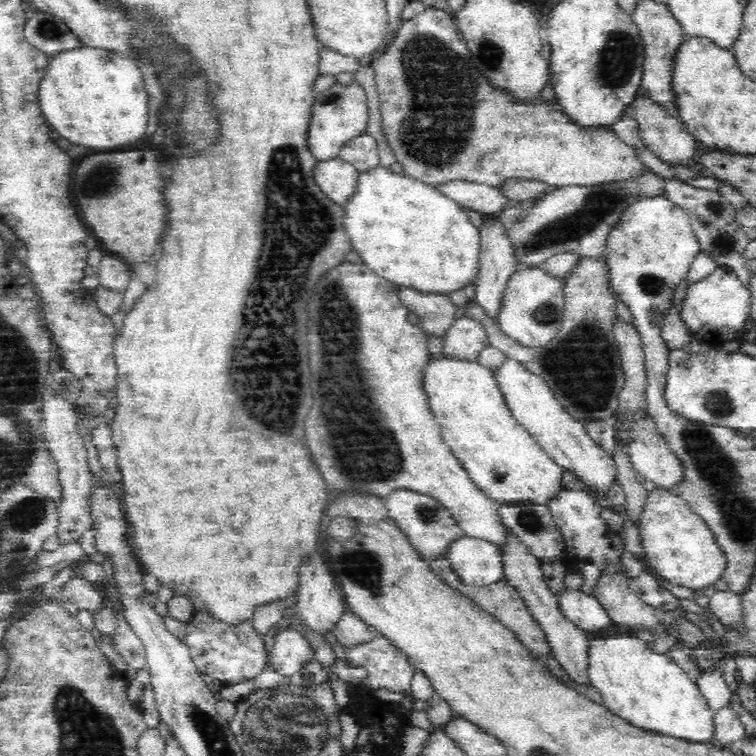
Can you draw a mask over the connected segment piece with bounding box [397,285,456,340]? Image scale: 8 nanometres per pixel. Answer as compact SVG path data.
M401 285L397 288L399 300L418 316L417 326L422 334L444 340L456 320L456 306L449 296L427 295Z

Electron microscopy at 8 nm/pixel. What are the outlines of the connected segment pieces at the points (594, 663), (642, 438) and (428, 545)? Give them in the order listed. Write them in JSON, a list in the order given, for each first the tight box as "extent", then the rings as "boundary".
[{"extent":[587,630,715,745],"boundary":[[[618,630],[590,639],[587,680],[598,688],[602,706],[639,730],[663,738],[710,745],[715,739],[714,713],[699,686],[678,664],[657,655],[650,646],[635,634]]]},{"extent":[629,417,685,488],"boundary":[[[651,417],[633,426],[629,453],[634,470],[660,488],[678,487],[685,480],[685,464],[670,450],[669,444]]]},{"extent":[384,489,466,565],"boundary":[[[398,489],[392,492],[384,504],[387,515],[403,533],[407,543],[418,553],[422,562],[428,565],[434,563],[434,560],[447,559],[454,542],[466,537],[466,533],[450,509],[431,496]]]}]

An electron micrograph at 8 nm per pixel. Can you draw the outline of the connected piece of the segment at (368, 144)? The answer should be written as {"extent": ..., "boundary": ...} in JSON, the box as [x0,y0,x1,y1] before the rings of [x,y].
{"extent":[339,134,379,173],"boundary":[[[366,134],[349,140],[339,152],[339,159],[353,165],[361,173],[379,166],[377,140]]]}

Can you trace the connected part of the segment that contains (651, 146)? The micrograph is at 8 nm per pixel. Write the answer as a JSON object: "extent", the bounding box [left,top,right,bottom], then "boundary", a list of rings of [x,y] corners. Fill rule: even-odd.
{"extent":[629,95,696,168],"boundary":[[[640,95],[631,105],[629,114],[635,115],[635,119],[639,122],[639,135],[646,148],[650,152],[654,152],[663,163],[677,168],[678,166],[686,167],[690,164],[690,160],[694,160],[696,139],[685,128],[684,123],[670,117],[666,111],[659,108],[652,100],[646,100]]]}

